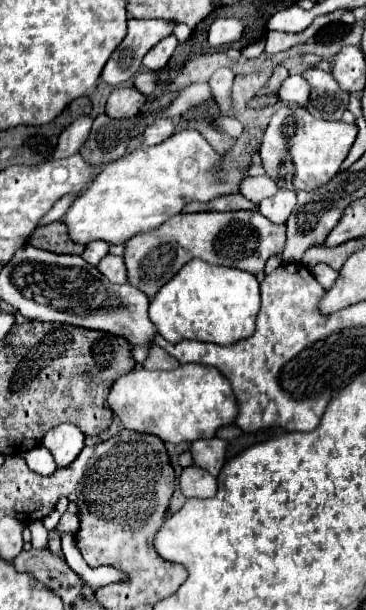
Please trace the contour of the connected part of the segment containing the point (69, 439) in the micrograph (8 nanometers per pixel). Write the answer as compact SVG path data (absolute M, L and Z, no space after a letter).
M62 423L44 435L44 447L52 453L58 467L68 467L84 447L84 433L76 425Z

